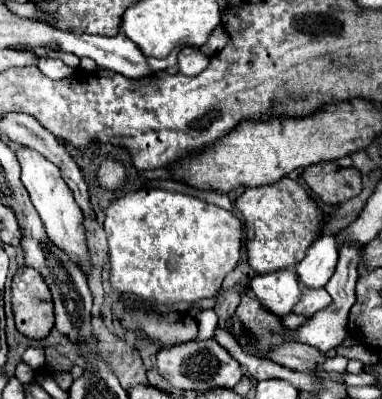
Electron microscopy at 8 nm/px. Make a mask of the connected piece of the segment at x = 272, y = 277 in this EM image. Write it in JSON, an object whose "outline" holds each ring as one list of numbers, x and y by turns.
{"outline":[[280,269,266,275,256,275,250,281,250,291,262,303,264,309,284,317,292,311,292,305,298,303,302,285,294,269]]}

